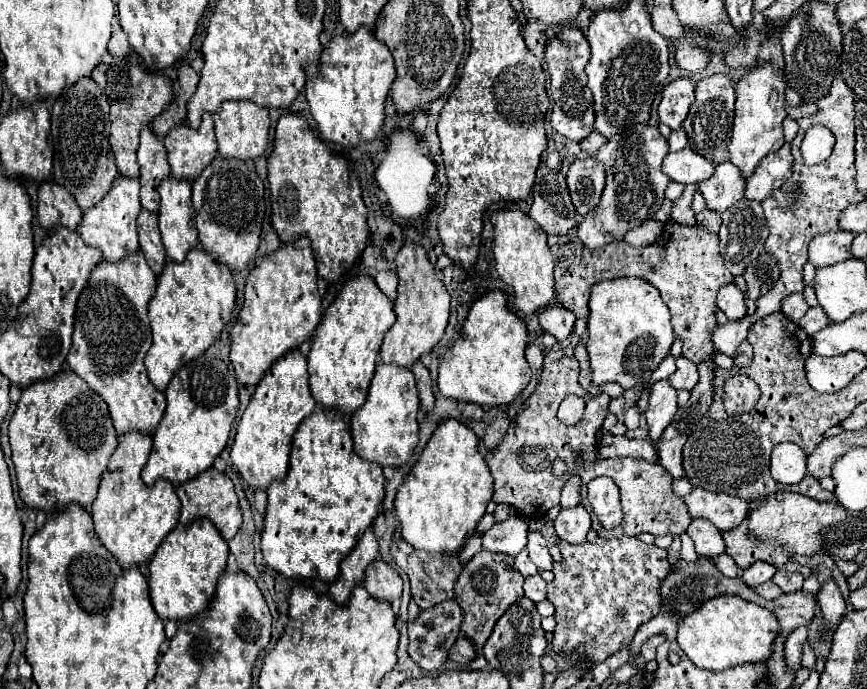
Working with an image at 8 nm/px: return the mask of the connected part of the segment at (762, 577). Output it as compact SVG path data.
M755 562L755 564L751 564L747 570L743 570L743 572L741 572L741 578L745 580L745 584L747 584L747 586L757 588L759 584L763 584L763 582L771 580L771 576L773 576L775 572L777 572L777 568L775 568L775 566L767 564L767 562Z

